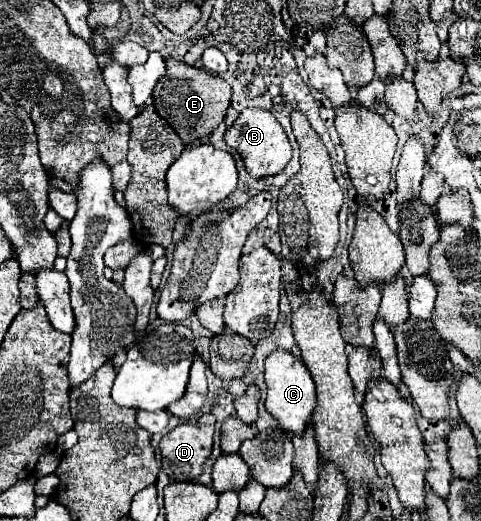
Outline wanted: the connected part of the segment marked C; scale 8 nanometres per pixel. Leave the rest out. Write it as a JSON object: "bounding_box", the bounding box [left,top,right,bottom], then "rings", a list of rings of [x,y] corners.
{"bounding_box":[265,351,315,435],"rings":[[[273,351],[265,359],[265,383],[267,383],[267,397],[265,397],[265,409],[277,419],[279,427],[291,435],[303,435],[307,429],[307,423],[311,421],[313,409],[315,409],[315,383],[311,379],[311,373],[305,369],[303,361],[289,351]]]}

